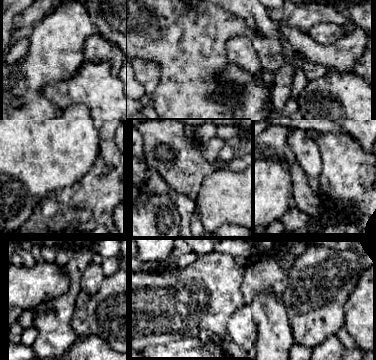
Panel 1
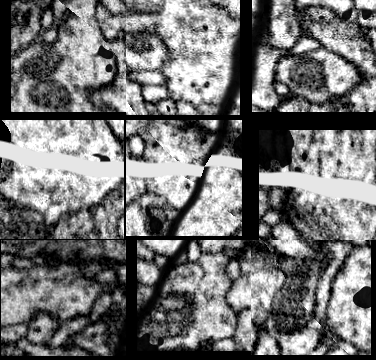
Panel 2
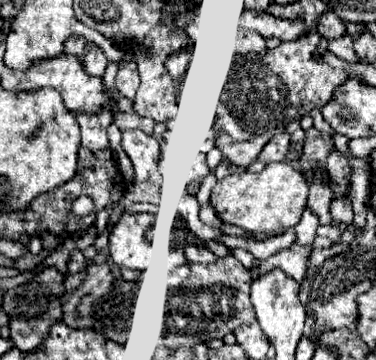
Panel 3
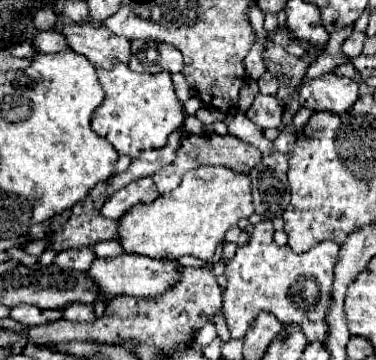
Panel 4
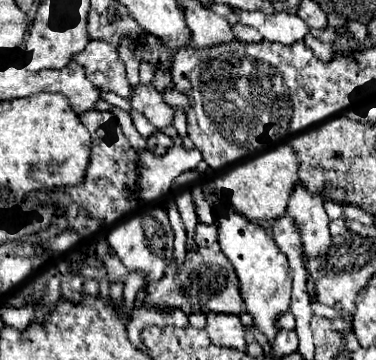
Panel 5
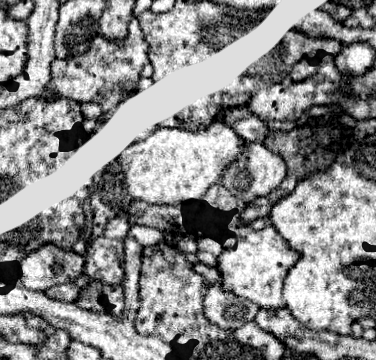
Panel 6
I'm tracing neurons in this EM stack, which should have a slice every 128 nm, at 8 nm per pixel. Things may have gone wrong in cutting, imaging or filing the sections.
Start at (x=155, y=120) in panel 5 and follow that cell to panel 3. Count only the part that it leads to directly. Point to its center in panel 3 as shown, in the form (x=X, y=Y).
(x=127, y=82)

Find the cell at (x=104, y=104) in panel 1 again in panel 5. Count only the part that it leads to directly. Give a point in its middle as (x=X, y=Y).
(x=13, y=82)

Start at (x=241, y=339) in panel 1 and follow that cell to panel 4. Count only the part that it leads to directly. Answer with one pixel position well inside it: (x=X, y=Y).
(x=266, y=327)

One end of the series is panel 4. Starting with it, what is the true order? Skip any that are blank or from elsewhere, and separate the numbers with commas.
4, 6, 2, 1, 3, 5

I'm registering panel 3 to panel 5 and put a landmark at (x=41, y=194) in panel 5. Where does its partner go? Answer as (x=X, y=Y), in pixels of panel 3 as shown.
(x=23, y=182)

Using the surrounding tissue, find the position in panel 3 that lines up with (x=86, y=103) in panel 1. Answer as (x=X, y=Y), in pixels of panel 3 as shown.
(x=70, y=99)

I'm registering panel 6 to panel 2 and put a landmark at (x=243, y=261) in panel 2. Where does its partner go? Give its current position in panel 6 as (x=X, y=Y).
(x=130, y=84)

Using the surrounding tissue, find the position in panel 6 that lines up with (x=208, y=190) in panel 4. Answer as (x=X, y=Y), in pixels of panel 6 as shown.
(x=176, y=181)

